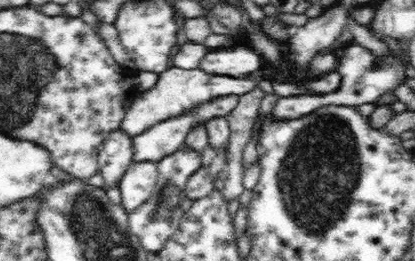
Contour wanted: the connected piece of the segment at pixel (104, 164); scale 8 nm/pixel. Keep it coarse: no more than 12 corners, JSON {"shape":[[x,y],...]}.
{"shape":[[118,128],[98,146],[104,189],[118,187],[134,160],[132,138]]}

